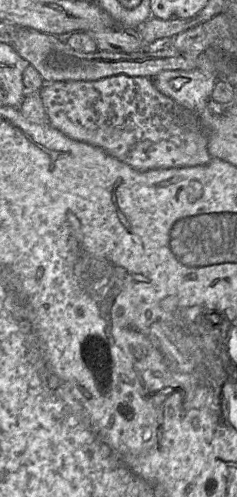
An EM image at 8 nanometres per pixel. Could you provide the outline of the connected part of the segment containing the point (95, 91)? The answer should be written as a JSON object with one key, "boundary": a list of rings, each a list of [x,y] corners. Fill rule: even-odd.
{"boundary":[[[117,75],[98,81],[58,81],[45,83],[38,93],[48,115],[49,125],[73,140],[104,150],[137,171],[193,167],[205,165],[212,160],[206,132],[197,117],[158,91],[152,78]]]}

